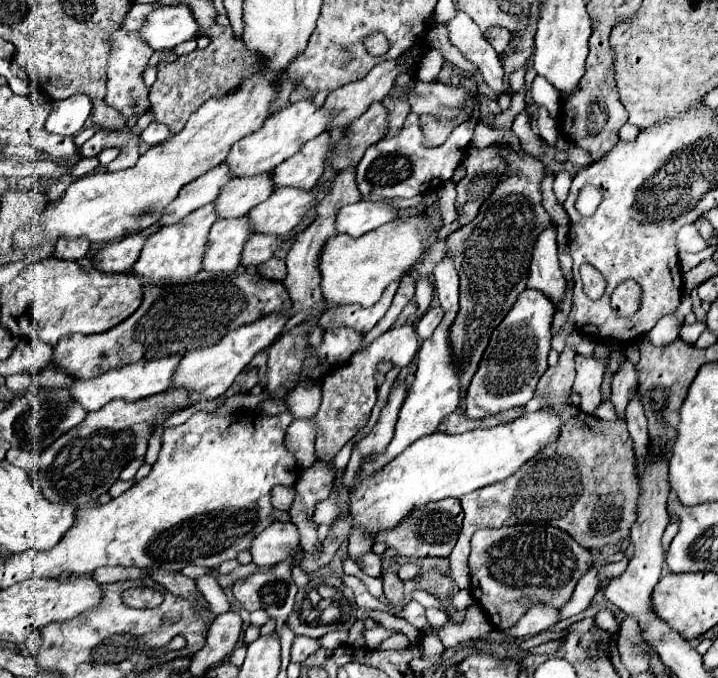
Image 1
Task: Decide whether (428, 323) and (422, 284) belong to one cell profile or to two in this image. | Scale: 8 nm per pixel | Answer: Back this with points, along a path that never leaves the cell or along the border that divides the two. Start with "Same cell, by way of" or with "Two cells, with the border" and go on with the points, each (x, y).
Two cells, with the border (418, 319), (422, 318), (425, 315), (425, 312), (430, 308)

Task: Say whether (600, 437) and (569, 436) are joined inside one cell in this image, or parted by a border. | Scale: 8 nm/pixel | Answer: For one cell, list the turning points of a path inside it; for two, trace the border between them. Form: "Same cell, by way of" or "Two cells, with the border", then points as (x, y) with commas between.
Same cell, by way of (584, 436)

